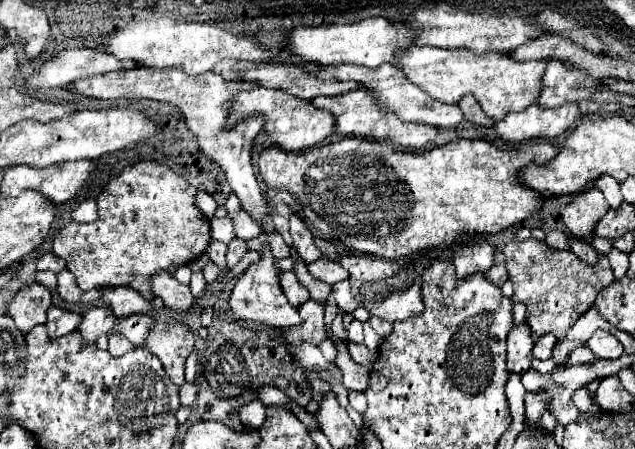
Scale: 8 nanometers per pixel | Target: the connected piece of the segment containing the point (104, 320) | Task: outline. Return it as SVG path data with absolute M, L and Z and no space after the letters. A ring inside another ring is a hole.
M91 307L85 313L81 325L77 327L77 333L85 343L93 345L99 335L109 333L113 329L113 323L115 323L115 315L109 307Z

